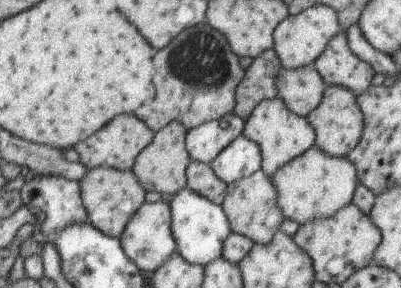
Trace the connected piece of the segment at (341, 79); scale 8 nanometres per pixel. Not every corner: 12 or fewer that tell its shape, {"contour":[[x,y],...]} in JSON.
{"contour":[[343,30],[312,66],[358,96],[374,67],[353,54]]}

